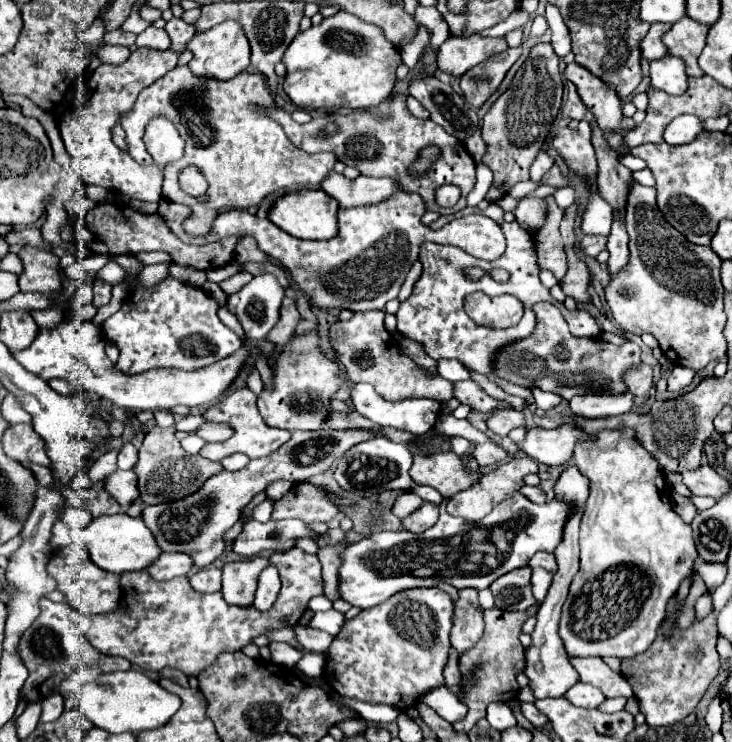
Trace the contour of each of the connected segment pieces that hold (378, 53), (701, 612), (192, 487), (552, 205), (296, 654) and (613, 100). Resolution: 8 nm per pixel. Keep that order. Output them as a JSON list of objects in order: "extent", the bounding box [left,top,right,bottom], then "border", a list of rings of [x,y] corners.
[{"extent":[283,12,401,108],"border":[[[337,12],[323,18],[319,26],[299,32],[287,48],[283,62],[287,64],[283,90],[299,108],[373,108],[391,96],[401,54],[379,26],[367,24],[349,12]]]},{"extent":[697,594,713,620],"border":[[[703,594],[699,600],[697,600],[697,620],[703,620],[707,614],[711,614],[713,610],[713,604],[711,604],[711,596],[709,594]]]},{"extent":[133,424,221,504],"border":[[[175,424],[171,428],[153,426],[139,448],[139,462],[133,470],[137,474],[137,488],[143,504],[161,504],[163,500],[177,500],[179,496],[189,496],[203,486],[203,480],[207,480],[215,472],[221,472],[219,462],[211,462],[201,456],[189,456],[175,438],[175,432]]]},{"extent":[533,196,567,280],"border":[[[553,196],[547,198],[547,204],[549,204],[547,224],[533,236],[537,248],[537,262],[541,268],[549,268],[555,274],[555,278],[561,280],[567,272],[567,254],[559,234],[559,224],[565,210],[557,206]]]},{"extent":[271,642,303,668],"border":[[[279,642],[277,644],[277,650],[271,650],[271,658],[275,664],[281,664],[281,666],[287,666],[287,668],[293,668],[299,660],[301,660],[303,652],[295,650],[293,646],[285,644],[285,642]]]},{"extent":[565,62,623,130],"border":[[[575,62],[567,64],[565,78],[577,86],[581,100],[595,114],[599,128],[615,130],[615,126],[619,126],[623,112],[621,112],[621,100],[613,88],[607,88],[603,80],[599,80],[587,68]]]}]

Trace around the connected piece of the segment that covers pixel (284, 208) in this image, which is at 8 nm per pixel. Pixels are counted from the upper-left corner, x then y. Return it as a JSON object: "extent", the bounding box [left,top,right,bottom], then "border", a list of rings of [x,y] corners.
{"extent":[269,190,339,240],"border":[[[297,190],[279,198],[269,210],[269,218],[273,224],[277,224],[281,230],[285,230],[295,238],[303,238],[307,234],[305,236],[307,240],[329,240],[339,232],[337,210],[339,202],[335,202],[323,190]]]}

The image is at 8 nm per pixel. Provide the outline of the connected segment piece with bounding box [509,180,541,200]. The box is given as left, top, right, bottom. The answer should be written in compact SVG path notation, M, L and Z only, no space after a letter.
M533 180L519 182L519 184L515 184L515 188L511 188L511 190L509 190L509 196L513 196L515 200L519 200L519 198L527 196L529 192L533 192L535 188L539 188L539 186L541 186L541 182L533 182Z

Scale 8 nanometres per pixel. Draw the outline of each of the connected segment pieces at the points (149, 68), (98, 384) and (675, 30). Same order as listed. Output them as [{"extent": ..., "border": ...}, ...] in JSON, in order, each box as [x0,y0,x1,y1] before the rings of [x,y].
[{"extent":[59,48,177,202],"border":[[[137,48],[131,52],[131,56],[119,64],[101,64],[97,70],[93,70],[87,88],[89,98],[77,108],[71,108],[69,112],[63,112],[59,118],[59,132],[65,142],[67,152],[71,154],[73,170],[85,180],[85,184],[99,184],[111,192],[125,194],[135,200],[145,202],[159,202],[159,192],[163,184],[161,166],[173,162],[173,160],[161,160],[151,166],[139,166],[127,152],[117,148],[111,140],[111,128],[119,124],[119,116],[131,108],[131,102],[135,102],[137,94],[153,84],[157,78],[165,76],[169,70],[177,66],[177,54],[171,50],[151,50],[151,48]]]},{"extent":[13,318,249,412],"border":[[[65,318],[51,330],[39,330],[31,348],[15,354],[13,358],[19,360],[23,368],[41,376],[47,382],[51,378],[65,378],[73,386],[81,386],[83,390],[97,394],[99,398],[105,398],[125,410],[141,412],[141,410],[171,410],[177,404],[189,408],[215,404],[227,390],[227,386],[235,380],[245,356],[249,354],[249,350],[239,350],[227,356],[225,360],[215,362],[207,368],[199,368],[195,372],[183,372],[175,368],[155,368],[143,374],[129,376],[119,372],[115,364],[107,358],[105,344],[107,338],[103,338],[103,328],[99,324],[95,326],[93,320]]]},{"extent":[663,16,709,76],"border":[[[683,16],[683,20],[675,22],[673,28],[663,36],[665,46],[669,48],[669,54],[679,56],[687,64],[689,76],[703,76],[703,70],[697,64],[697,58],[705,46],[709,28],[705,24],[695,24],[689,16]]]}]

